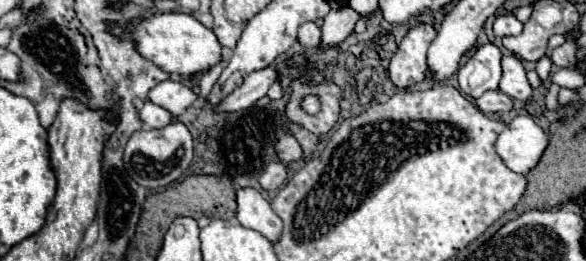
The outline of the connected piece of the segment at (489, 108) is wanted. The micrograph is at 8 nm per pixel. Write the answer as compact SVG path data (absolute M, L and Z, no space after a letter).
M490 90L490 92L484 92L478 100L476 100L476 106L484 112L484 114L496 114L496 112L510 112L514 106L512 106L512 98L502 94L500 90Z

